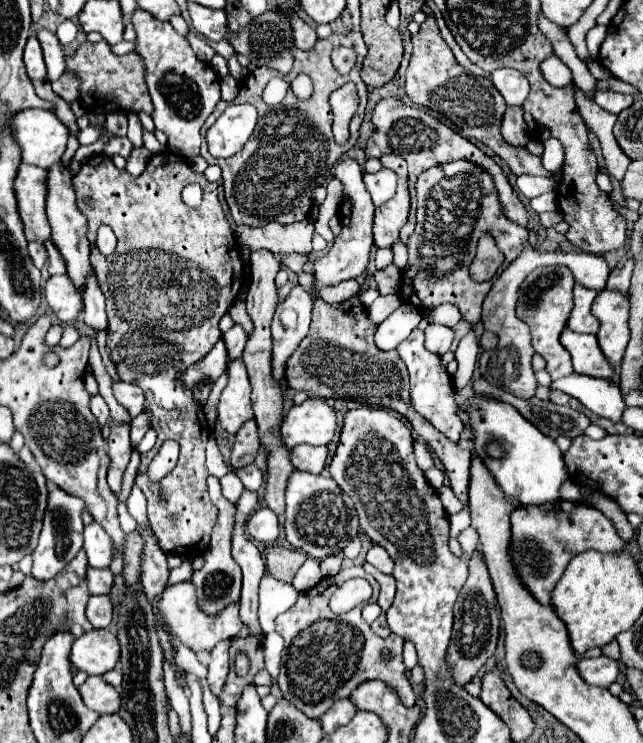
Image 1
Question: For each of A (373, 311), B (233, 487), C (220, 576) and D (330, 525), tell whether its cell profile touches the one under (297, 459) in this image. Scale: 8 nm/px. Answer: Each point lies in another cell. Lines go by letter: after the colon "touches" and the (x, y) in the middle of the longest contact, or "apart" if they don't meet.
A: apart
B: apart
C: apart
D: touches (306, 471)

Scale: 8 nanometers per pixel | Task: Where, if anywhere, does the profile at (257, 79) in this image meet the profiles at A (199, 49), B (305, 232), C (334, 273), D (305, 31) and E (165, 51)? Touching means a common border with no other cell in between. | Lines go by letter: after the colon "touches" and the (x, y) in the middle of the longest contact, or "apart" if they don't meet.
A: apart
B: touches (273, 221)
C: touches (334, 165)
D: touches (308, 50)
E: touches (212, 111)

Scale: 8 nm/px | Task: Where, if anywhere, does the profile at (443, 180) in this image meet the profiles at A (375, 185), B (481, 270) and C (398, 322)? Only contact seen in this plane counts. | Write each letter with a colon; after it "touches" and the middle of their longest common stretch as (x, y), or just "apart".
A: apart
B: touches (474, 257)
C: touches (412, 305)

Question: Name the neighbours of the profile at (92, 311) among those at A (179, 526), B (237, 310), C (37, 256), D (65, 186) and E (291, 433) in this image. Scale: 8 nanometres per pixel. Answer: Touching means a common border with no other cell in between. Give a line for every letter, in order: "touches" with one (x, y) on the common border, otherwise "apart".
A: touches (103, 297)
B: apart
C: apart
D: touches (86, 281)
E: apart

